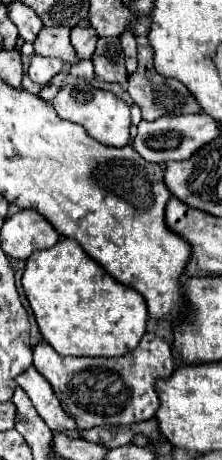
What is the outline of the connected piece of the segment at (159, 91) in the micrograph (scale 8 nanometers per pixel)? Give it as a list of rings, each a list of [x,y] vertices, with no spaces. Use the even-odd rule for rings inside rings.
[[[146,16],[144,20],[138,20],[134,24],[136,28],[136,36],[138,36],[138,70],[136,74],[128,76],[128,94],[132,96],[132,100],[140,106],[142,110],[142,118],[144,120],[156,120],[162,114],[164,116],[172,116],[172,114],[196,114],[200,112],[200,106],[196,102],[196,98],[178,82],[172,78],[164,78],[154,70],[152,64],[152,48],[148,44],[148,28],[150,28],[150,18]]]

